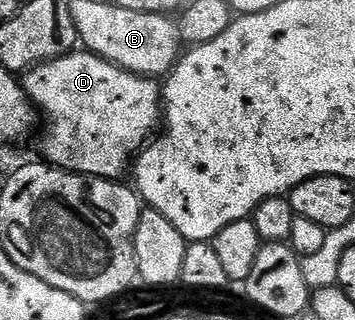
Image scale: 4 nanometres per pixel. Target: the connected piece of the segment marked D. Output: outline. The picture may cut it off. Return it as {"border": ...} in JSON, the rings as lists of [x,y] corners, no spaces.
{"border":[[[74,49],[63,57],[30,67],[20,85],[43,116],[43,123],[45,119],[45,132],[41,135],[44,162],[80,175],[120,180],[121,174],[130,170],[138,152],[154,138],[163,119],[163,87],[156,78],[132,75],[127,69],[84,49]]]}

